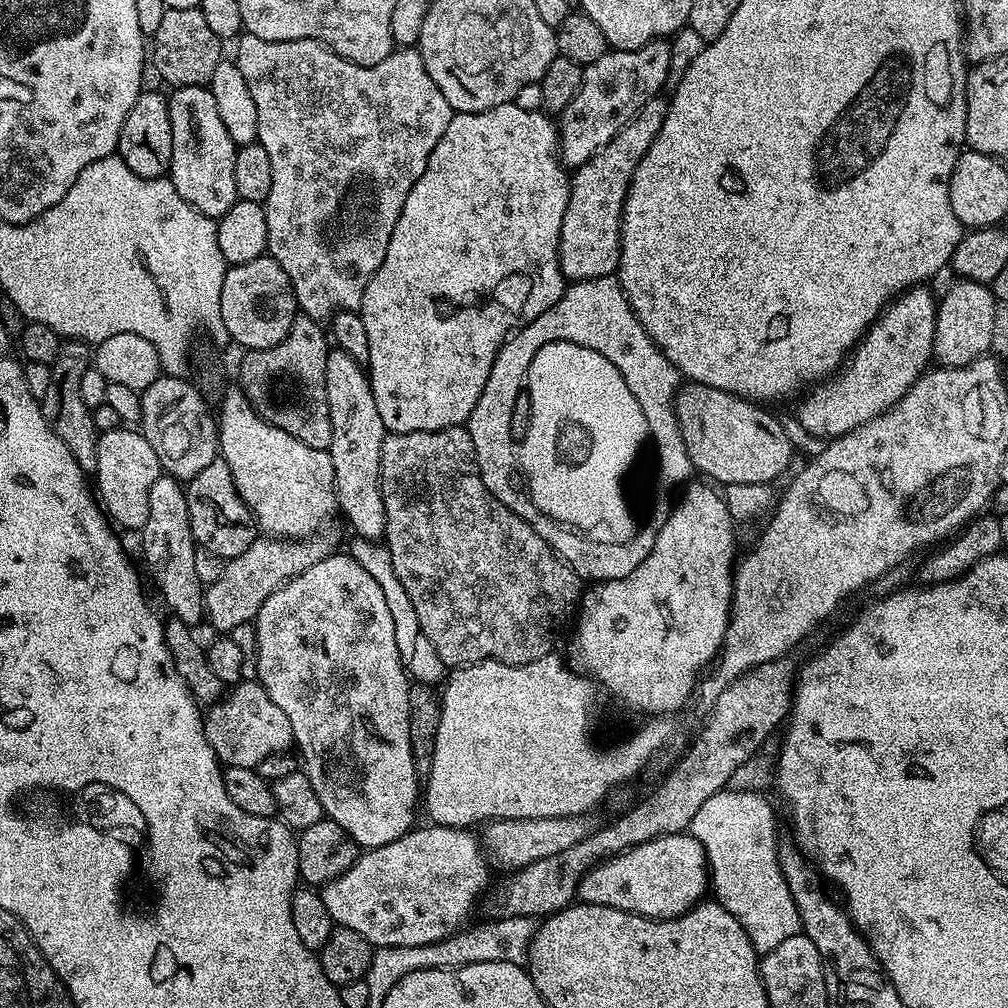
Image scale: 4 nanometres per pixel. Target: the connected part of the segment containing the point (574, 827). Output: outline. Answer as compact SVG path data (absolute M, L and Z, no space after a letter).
M583 815L489 820L483 825L484 833L481 831L478 839L485 856L493 865L501 864L502 867L509 868L508 870L515 870L524 868L530 862L538 862L542 858L550 858L578 846L578 842L582 842L582 838L586 838L594 830L594 824L588 819L587 815Z

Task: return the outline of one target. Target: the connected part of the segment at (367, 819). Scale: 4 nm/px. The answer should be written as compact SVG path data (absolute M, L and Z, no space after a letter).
M333 554L310 566L302 574L270 594L258 610L254 621L256 628L256 673L255 679L264 687L266 694L286 713L290 718L292 727L292 738L295 747L300 747L299 755L302 757L303 767L306 769L310 782L314 786L314 794L318 794L318 802L322 802L324 815L329 820L338 822L346 834L361 849L367 850L386 846L386 842L394 842L402 838L413 827L412 819L416 816L416 799L422 796L422 776L416 771L412 743L410 742L410 694L408 685L410 683L409 673L406 671L405 661L398 654L398 642L394 642L394 620L390 618L390 609L386 606L386 597L382 595L382 589L358 561L353 560L351 555Z

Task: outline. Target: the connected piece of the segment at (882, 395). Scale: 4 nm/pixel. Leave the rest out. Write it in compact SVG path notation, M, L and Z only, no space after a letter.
M917 286L907 292L901 292L861 336L859 344L852 349L839 371L831 378L817 383L811 389L813 392L801 402L800 409L796 412L801 426L812 436L828 435L828 438L835 438L846 435L850 430L878 418L889 408L893 408L914 387L917 378L924 375L933 359L937 307L938 300L927 287Z

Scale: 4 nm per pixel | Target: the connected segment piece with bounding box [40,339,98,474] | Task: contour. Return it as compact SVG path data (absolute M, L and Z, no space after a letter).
M65 339L60 345L58 354L50 366L52 377L50 386L46 390L43 400L40 401L40 408L44 412L46 422L66 442L66 448L78 462L78 466L86 474L95 473L96 470L96 438L97 431L92 421L92 409L82 402L82 374L93 363L94 352L83 340Z

